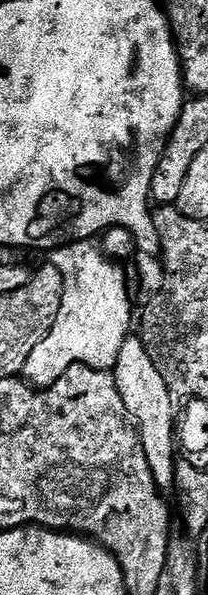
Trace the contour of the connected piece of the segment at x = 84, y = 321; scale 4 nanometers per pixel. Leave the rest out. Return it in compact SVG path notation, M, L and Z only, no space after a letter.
M94 240L60 245L50 254L49 261L63 276L61 308L49 335L33 347L33 355L29 355L22 376L32 386L46 387L57 383L74 365L114 370L117 355L132 332L133 300L124 266L107 257Z

